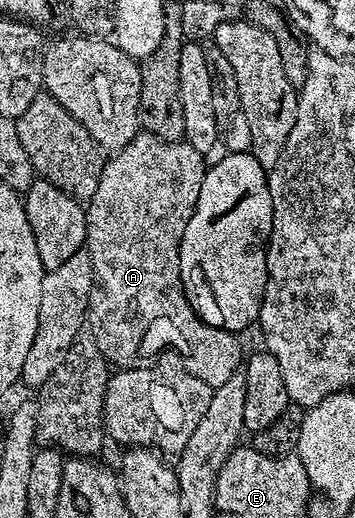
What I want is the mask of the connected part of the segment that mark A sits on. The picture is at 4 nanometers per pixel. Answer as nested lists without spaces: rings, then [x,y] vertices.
[[[143,131],[105,160],[104,170],[98,179],[98,191],[94,191],[86,205],[86,252],[92,264],[92,290],[86,325],[109,366],[117,370],[142,369],[146,362],[155,362],[152,360],[156,353],[169,349],[180,356],[179,364],[184,370],[190,375],[198,375],[202,383],[211,385],[215,390],[241,368],[246,352],[240,346],[241,338],[237,334],[198,316],[180,282],[182,235],[186,231],[186,223],[190,223],[190,215],[194,215],[205,172],[205,154],[194,151],[187,141],[162,141]]]

